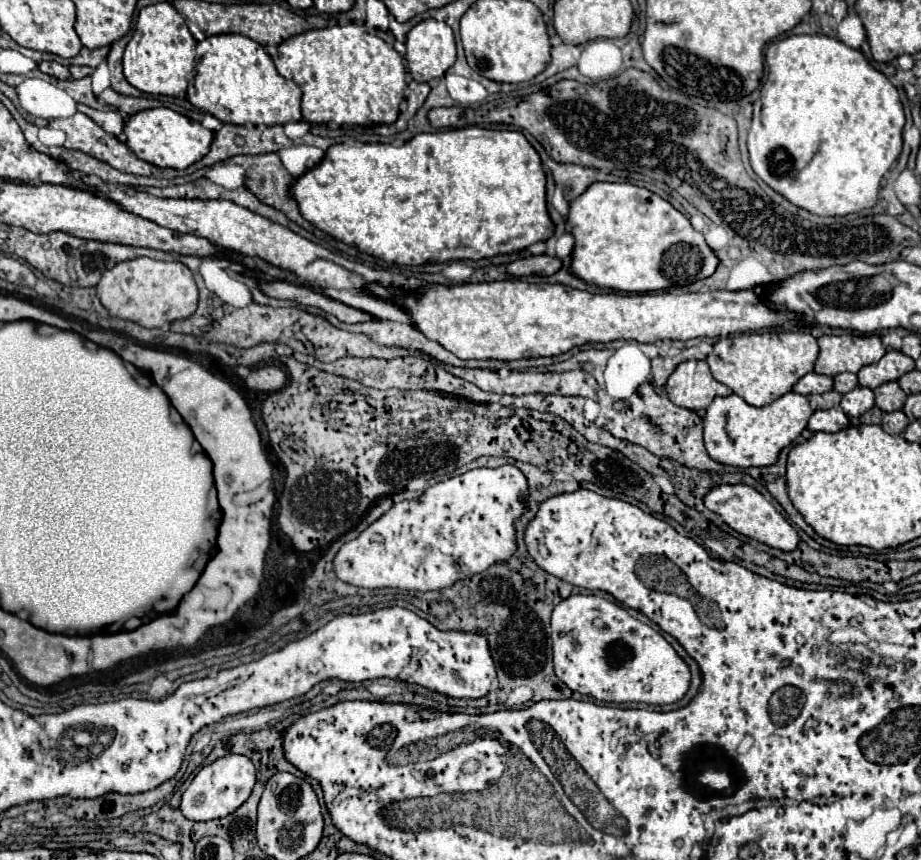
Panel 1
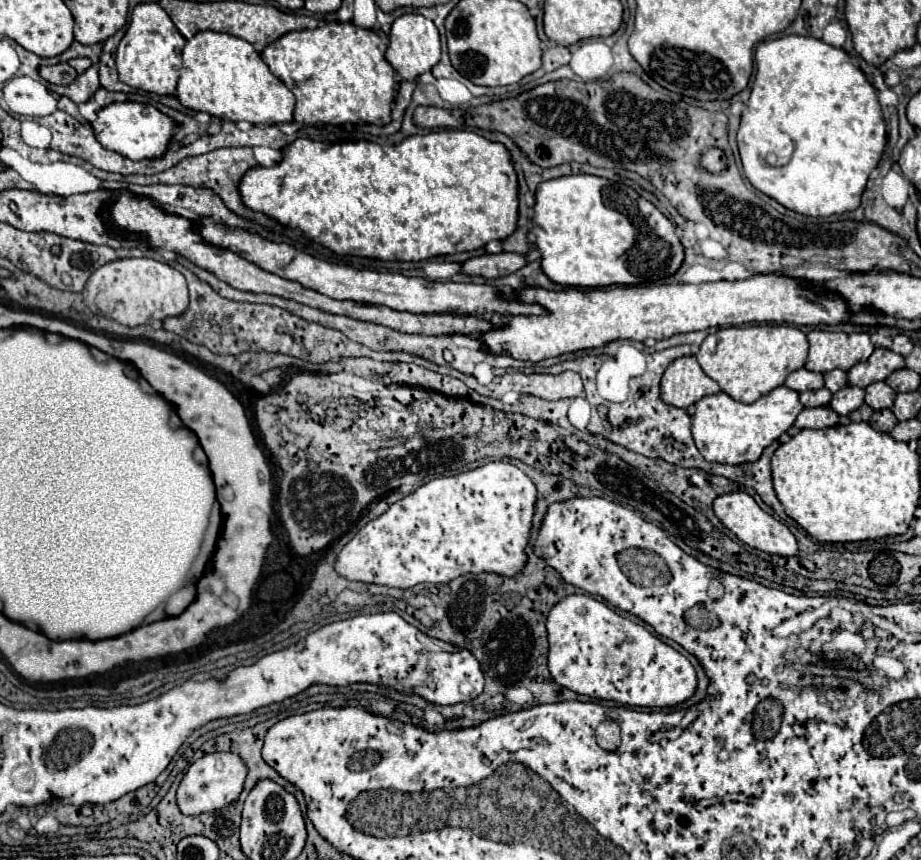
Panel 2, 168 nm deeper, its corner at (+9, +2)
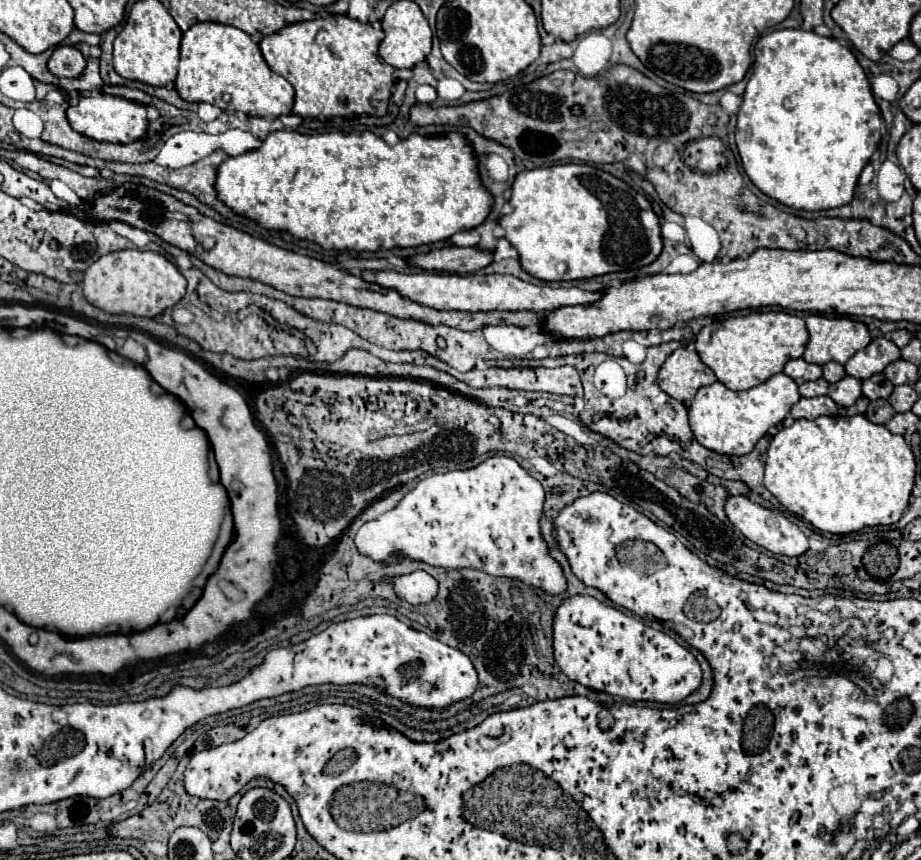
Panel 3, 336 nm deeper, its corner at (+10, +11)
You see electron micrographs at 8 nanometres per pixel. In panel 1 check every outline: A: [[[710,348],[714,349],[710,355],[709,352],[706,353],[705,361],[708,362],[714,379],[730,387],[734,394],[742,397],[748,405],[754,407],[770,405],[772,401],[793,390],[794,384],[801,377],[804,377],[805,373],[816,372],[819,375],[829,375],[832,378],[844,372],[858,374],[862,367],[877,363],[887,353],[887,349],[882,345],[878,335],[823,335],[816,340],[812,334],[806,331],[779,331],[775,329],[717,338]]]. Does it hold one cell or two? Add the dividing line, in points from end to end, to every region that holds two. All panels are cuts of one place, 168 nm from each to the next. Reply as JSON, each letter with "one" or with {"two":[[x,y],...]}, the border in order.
{"A":{"two":[[817,340],[818,354],[815,358],[814,371]]}}

